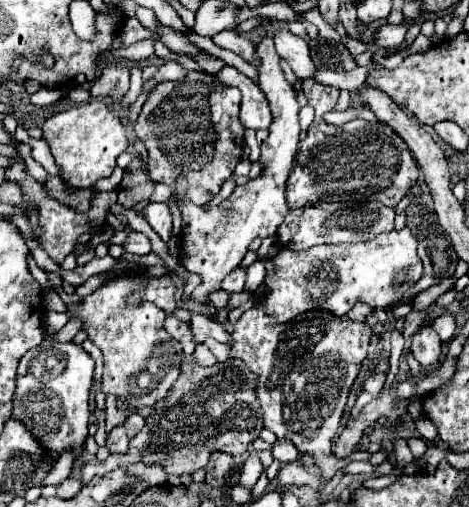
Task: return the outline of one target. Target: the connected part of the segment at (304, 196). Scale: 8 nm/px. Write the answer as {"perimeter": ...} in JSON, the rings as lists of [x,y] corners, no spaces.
{"perimeter":[[[304,80],[302,92],[316,110],[316,118],[306,130],[306,138],[300,142],[300,152],[286,184],[288,208],[294,210],[312,202],[348,202],[354,200],[354,196],[356,200],[378,200],[394,208],[418,178],[418,166],[406,142],[382,122],[352,120],[338,128],[326,124],[322,114],[336,106],[338,88]]]}

